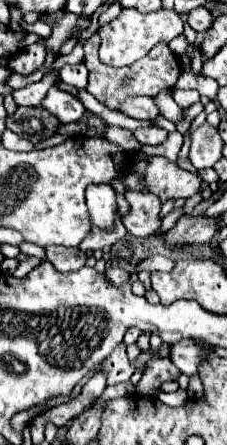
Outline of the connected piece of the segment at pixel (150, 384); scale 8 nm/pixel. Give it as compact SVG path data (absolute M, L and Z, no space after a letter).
M158 357L146 363L144 371L142 371L142 379L138 385L138 391L142 395L154 395L154 391L160 387L160 383L164 381L174 381L180 375L180 371L172 365L172 361L168 361L168 357Z

